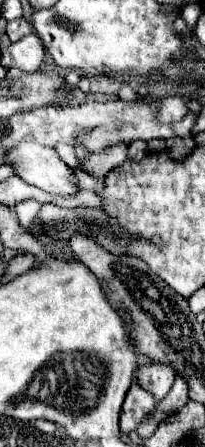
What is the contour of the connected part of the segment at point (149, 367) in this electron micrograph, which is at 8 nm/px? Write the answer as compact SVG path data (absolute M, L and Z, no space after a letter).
M155 360L139 366L139 370L137 370L139 386L145 388L147 392L151 392L155 402L161 402L169 394L169 390L173 388L175 376L177 376L177 372L171 364L155 362Z

